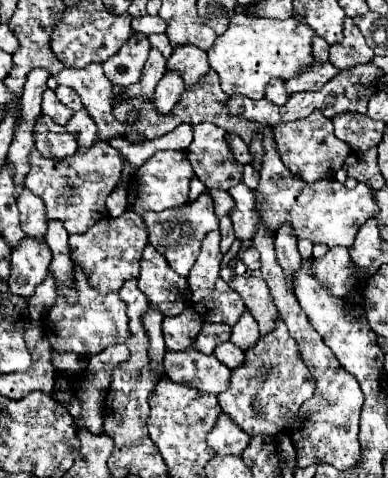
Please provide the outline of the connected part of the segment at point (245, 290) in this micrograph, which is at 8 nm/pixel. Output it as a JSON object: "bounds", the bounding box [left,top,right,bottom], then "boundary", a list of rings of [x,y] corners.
{"bounds":[220,264,278,336],"boundary":[[[228,264],[222,266],[220,276],[232,290],[236,290],[244,298],[248,312],[256,318],[260,326],[260,334],[262,336],[270,334],[276,328],[278,310],[272,302],[272,294],[266,286],[266,280],[262,276],[250,276],[250,278],[238,276],[234,268],[230,268]]]}

